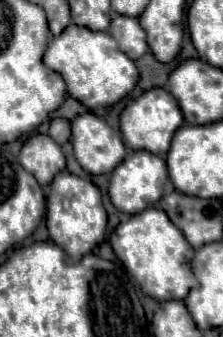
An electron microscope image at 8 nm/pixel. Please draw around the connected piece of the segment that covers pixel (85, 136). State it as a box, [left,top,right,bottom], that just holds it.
[72,112,126,174]

